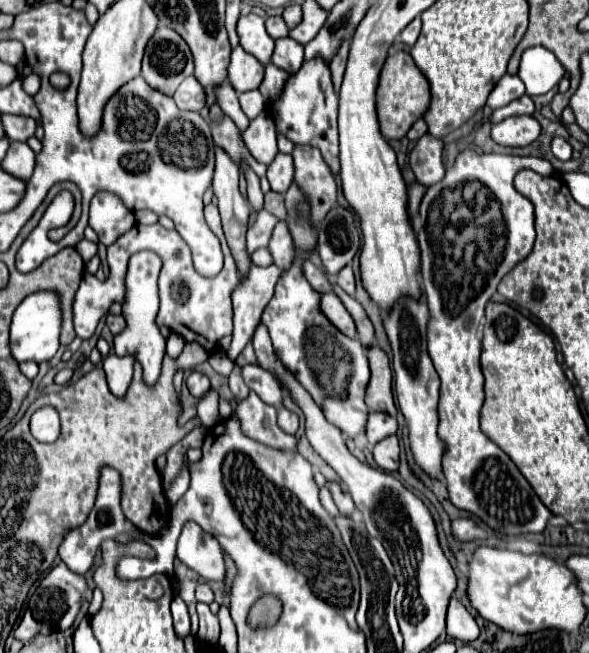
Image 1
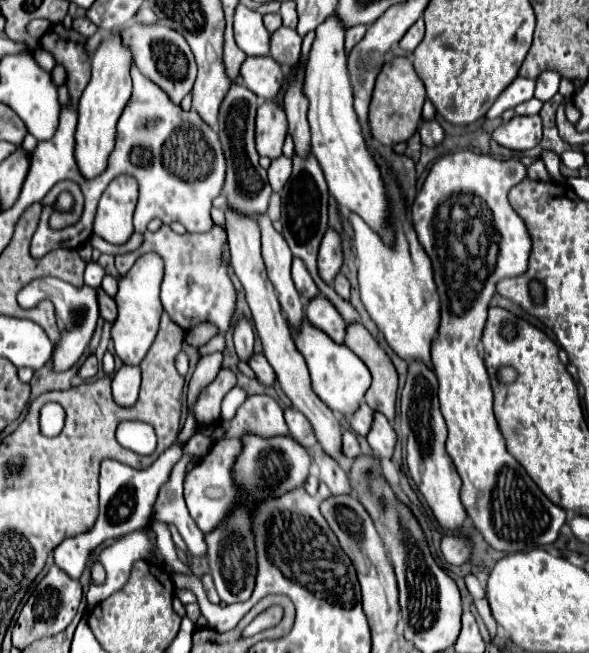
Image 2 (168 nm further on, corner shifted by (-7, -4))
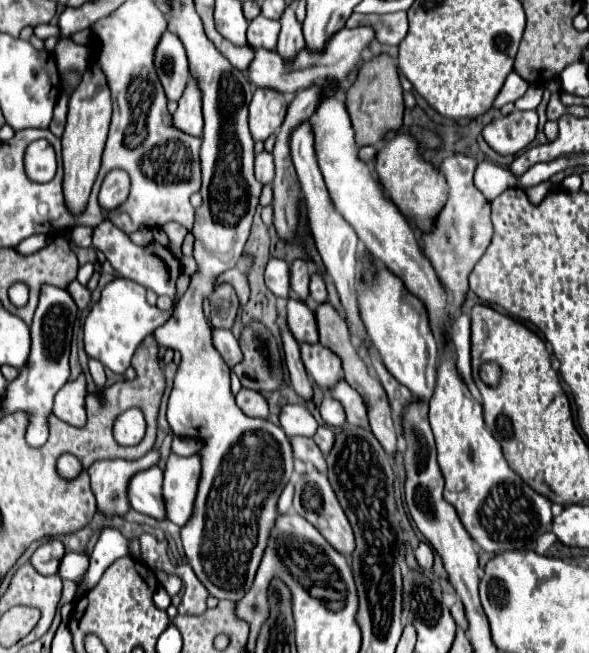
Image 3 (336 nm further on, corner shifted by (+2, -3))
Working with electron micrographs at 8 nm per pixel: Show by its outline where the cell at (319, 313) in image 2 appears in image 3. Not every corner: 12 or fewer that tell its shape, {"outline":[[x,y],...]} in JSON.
{"outline":[[287,302],[287,326],[297,344],[319,342],[315,314],[301,302]]}

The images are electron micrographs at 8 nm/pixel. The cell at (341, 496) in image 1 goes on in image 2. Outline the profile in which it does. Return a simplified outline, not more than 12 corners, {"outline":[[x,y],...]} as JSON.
{"outline":[[320,449],[314,461],[334,495],[352,493],[348,473]]}

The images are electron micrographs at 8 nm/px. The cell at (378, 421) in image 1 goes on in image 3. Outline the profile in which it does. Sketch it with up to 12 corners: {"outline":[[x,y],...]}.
{"outline":[[325,394],[321,418],[327,426],[343,426],[343,406]]}

